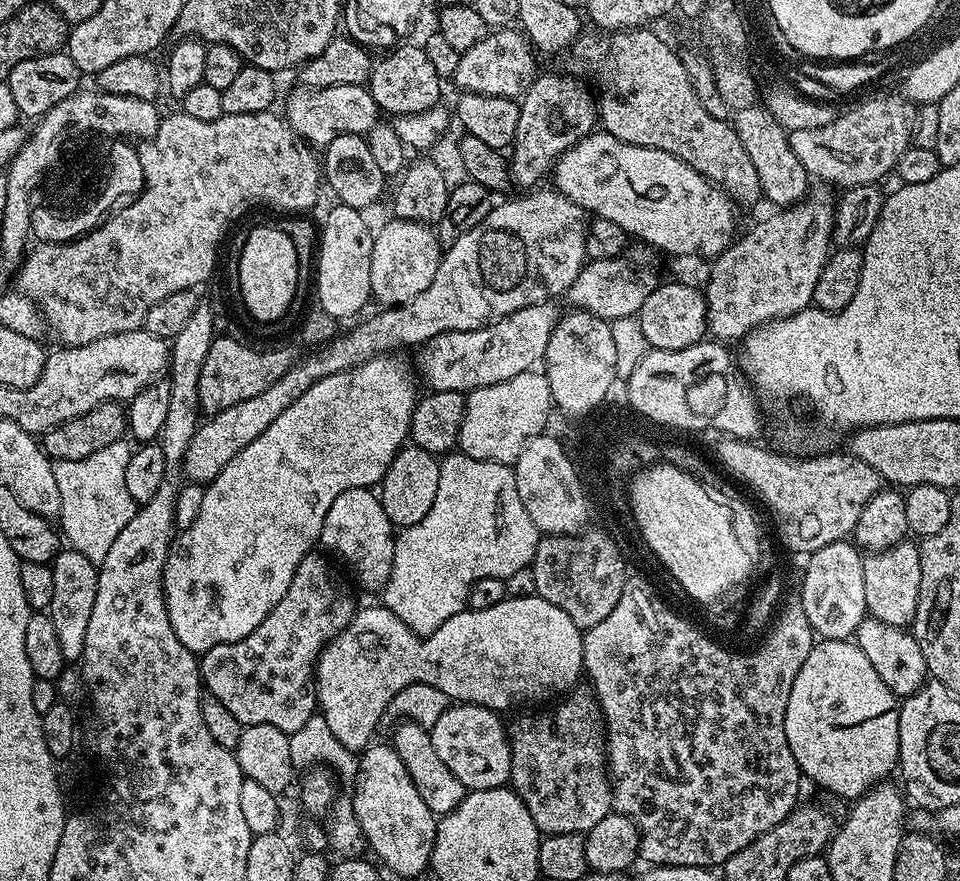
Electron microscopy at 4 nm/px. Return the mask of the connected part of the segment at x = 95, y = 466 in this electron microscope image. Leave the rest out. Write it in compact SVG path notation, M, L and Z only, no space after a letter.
M121 438L90 454L90 458L57 460L52 466L54 479L58 481L58 494L62 497L59 531L72 549L90 558L90 562L97 566L102 558L106 558L114 538L122 534L126 522L134 518L138 507L126 487L126 466L131 453L129 441Z

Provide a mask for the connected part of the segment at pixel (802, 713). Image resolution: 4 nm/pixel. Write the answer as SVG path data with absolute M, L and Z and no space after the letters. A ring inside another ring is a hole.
M851 639L846 640L820 640L813 643L810 650L810 658L802 662L802 670L798 670L798 678L794 678L794 690L790 690L790 702L786 702L786 742L790 742L790 750L798 762L801 773L809 776L817 789L833 792L836 796L841 796L847 802L855 802L860 799L864 793L868 792L875 784L887 781L888 776L897 767L899 761L899 712L901 701L892 693L890 686L878 678L873 664L866 659L866 654Z

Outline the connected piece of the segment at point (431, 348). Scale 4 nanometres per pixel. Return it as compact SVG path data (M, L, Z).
M552 302L531 304L481 328L430 338L415 353L419 379L423 383L425 380L433 392L450 390L467 394L482 386L506 382L506 378L514 378L514 374L533 371L543 361L552 332L562 319L562 312L554 305Z

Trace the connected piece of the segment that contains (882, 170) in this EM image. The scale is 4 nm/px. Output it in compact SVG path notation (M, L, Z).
M899 96L865 100L857 103L856 106L857 108L852 108L849 112L841 111L830 126L820 126L818 130L788 132L790 150L794 150L794 154L798 154L798 162L802 162L809 177L816 179L817 176L820 179L817 181L828 186L837 184L840 190L883 181L883 176L895 169L898 158L902 158L902 154L913 143L912 131L916 128L917 105Z

